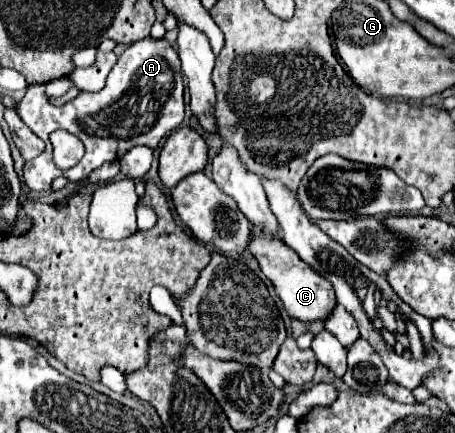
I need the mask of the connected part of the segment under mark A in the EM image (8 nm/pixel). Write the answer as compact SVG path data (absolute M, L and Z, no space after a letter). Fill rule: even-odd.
M144 38L140 42L134 42L132 46L128 46L118 56L118 62L114 64L114 68L108 74L106 86L100 92L84 92L84 90L80 90L80 94L74 100L66 102L64 106L50 104L46 100L42 84L40 86L28 86L26 96L16 106L16 112L26 122L26 126L46 142L46 148L44 148L44 152L38 158L26 162L26 166L24 166L24 184L30 190L34 190L34 192L42 192L42 190L50 190L52 180L58 178L58 176L68 176L70 182L80 182L82 178L86 178L94 168L102 166L104 162L120 160L136 144L142 144L142 146L148 146L148 148L156 148L158 142L164 136L168 136L172 130L176 130L182 124L182 120L184 120L184 96L182 94L184 94L182 70L180 70L180 60L178 60L176 50L170 46L170 42L166 42L166 40L152 40L152 38ZM58 128L70 130L86 146L86 154L84 154L82 162L78 166L70 168L68 172L58 170L54 166L54 162L52 162L52 144L50 144L48 136L50 136L50 132L54 132Z

